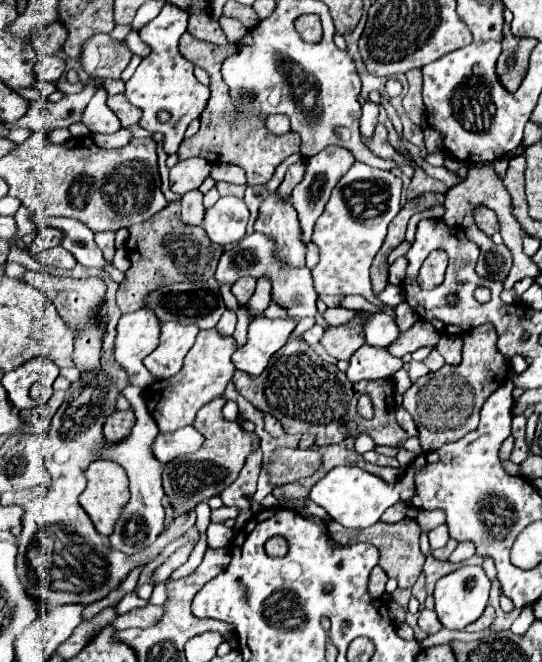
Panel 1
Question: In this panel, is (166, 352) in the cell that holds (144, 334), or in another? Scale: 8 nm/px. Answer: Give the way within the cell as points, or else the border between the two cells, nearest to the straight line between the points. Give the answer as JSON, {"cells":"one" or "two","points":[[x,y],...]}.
{"cells":"two","points":[[157,381],[157,378],[152,376],[150,371],[144,366],[143,359],[158,347],[161,323]]}

